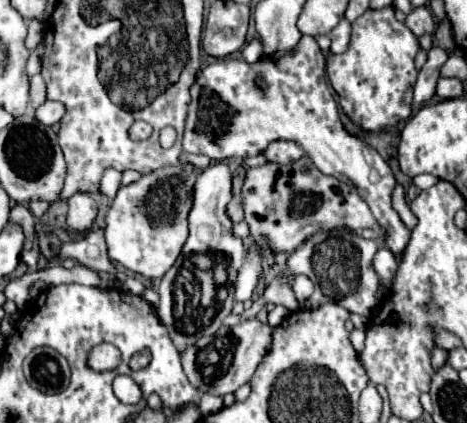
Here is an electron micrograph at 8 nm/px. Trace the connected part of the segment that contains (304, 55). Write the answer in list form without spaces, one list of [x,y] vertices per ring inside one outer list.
[[[301,37],[293,51],[279,59],[261,57],[255,63],[224,58],[207,65],[191,87],[191,105],[185,125],[183,151],[207,155],[213,161],[255,157],[273,141],[293,141],[303,147],[313,165],[353,187],[371,207],[385,231],[387,247],[399,259],[409,243],[409,229],[391,207],[395,177],[383,157],[359,137],[345,131],[334,91],[325,79],[325,55],[313,37]]]

